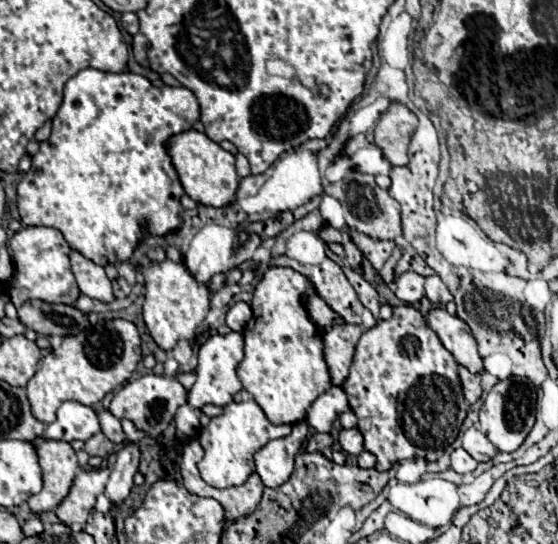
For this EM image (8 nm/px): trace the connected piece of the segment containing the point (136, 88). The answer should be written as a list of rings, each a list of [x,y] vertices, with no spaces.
[[[86,68],[86,70],[80,70],[76,76],[72,76],[66,86],[64,86],[64,100],[62,100],[62,106],[58,110],[58,114],[54,116],[52,120],[52,134],[46,142],[40,144],[40,150],[38,154],[32,158],[32,170],[26,172],[18,184],[18,212],[20,212],[20,220],[26,224],[26,226],[52,226],[52,228],[58,228],[68,246],[72,250],[78,250],[80,254],[84,254],[86,258],[90,258],[92,262],[96,264],[102,264],[104,266],[104,258],[108,262],[114,262],[114,264],[120,264],[124,260],[128,260],[136,248],[136,244],[142,240],[142,222],[148,226],[148,230],[152,234],[158,234],[158,236],[164,236],[166,232],[170,230],[176,230],[180,228],[182,220],[180,220],[180,196],[184,194],[182,190],[182,184],[176,176],[176,170],[170,162],[170,156],[166,154],[166,142],[168,142],[168,136],[174,136],[174,134],[180,134],[180,132],[186,132],[192,128],[192,124],[200,118],[200,106],[198,106],[198,100],[196,96],[188,90],[188,88],[172,88],[172,86],[152,86],[150,80],[146,80],[144,76],[138,76],[138,74],[132,74],[132,72],[122,72],[122,74],[110,74],[110,72],[102,72],[102,70],[94,70],[94,68]]]

